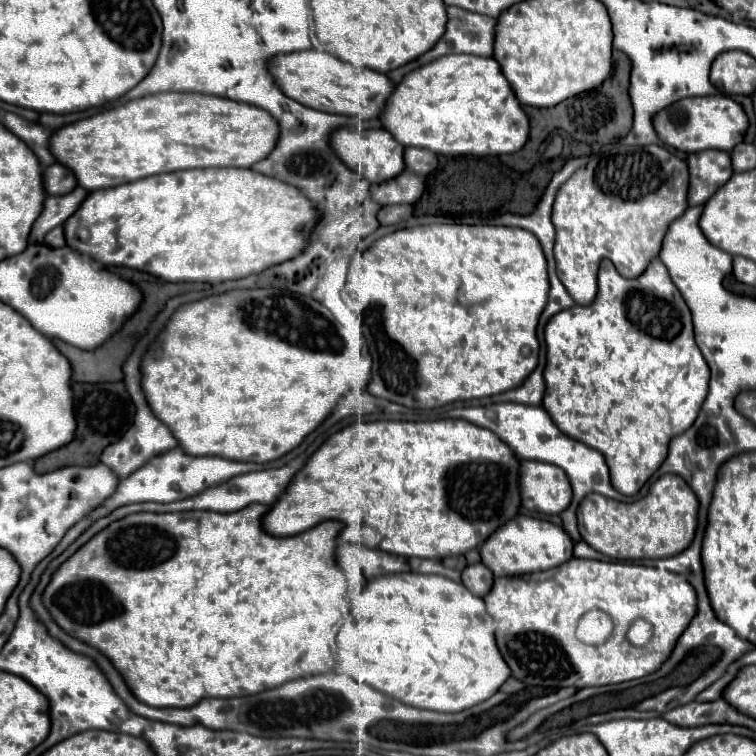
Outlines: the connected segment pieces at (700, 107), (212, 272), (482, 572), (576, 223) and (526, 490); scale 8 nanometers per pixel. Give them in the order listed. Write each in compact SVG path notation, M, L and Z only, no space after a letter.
M709 95L709 97L689 97L681 99L659 115L655 115L655 131L661 141L673 149L695 153L705 149L721 149L731 151L739 141L743 141L745 131L749 127L749 119L739 103L735 103L727 95Z
M225 167L225 169L189 169L189 171L175 171L175 173L165 173L165 175L151 175L147 179L139 179L133 183L123 183L119 187L111 189L99 189L91 191L87 199L81 203L81 209L65 221L65 237L67 245L79 253L85 253L99 263L105 265L123 265L139 271L147 271L151 275L157 275L165 281L173 283L185 283L185 281L203 281L203 283L213 283L213 281L233 281L233 279L243 279L255 273L263 273L263 269L269 269L271 265L279 265L283 261L289 261L291 257L297 257L307 249L313 233L317 231L321 223L321 213L315 207L313 201L309 201L297 187L289 183L279 183L277 179L257 173L253 169L237 169L237 167Z
M475 563L475 565L469 565L465 571L463 571L463 585L475 593L477 597L485 597L491 587L493 587L493 579L495 575L483 565L483 563Z
M609 145L609 155L593 157L559 191L553 205L553 225L557 229L555 261L557 275L577 305L593 303L597 295L597 269L601 259L609 257L617 271L627 277L639 277L649 261L659 257L663 237L669 225L685 213L689 189L687 161L679 159L661 145Z
M521 461L521 475L525 511L559 515L569 507L573 493L563 469L539 461Z

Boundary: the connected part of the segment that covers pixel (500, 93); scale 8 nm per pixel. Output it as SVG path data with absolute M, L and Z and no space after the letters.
M450 54L405 75L395 87L387 109L381 115L383 127L405 147L423 147L439 155L507 155L523 149L529 133L529 117L505 79L499 63L493 57Z

